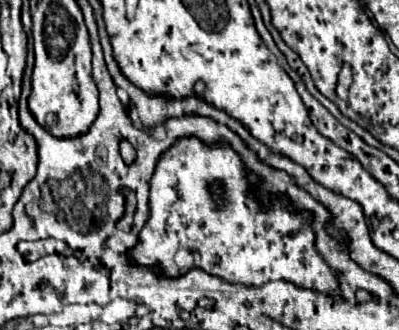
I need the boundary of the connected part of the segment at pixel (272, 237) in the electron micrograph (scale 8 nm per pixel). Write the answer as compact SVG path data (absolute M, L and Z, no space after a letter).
M196 138L178 140L164 152L156 166L150 188L150 220L142 228L136 248L128 252L130 260L140 266L160 266L164 276L178 276L186 270L176 266L174 254L178 248L186 248L194 256L194 268L202 268L232 284L260 286L268 280L288 280L302 288L338 294L336 276L316 252L315 234L311 223L305 222L303 212L288 212L286 196L276 198L268 210L262 210L258 200L248 194L248 188L250 184L242 160L228 144L206 146Z

